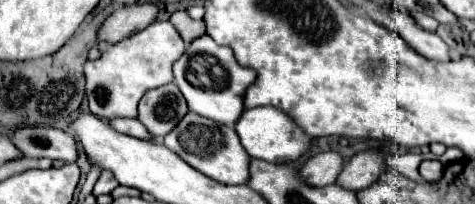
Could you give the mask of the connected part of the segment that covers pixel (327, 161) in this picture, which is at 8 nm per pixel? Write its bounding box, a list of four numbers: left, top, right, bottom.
[300,151,344,187]

